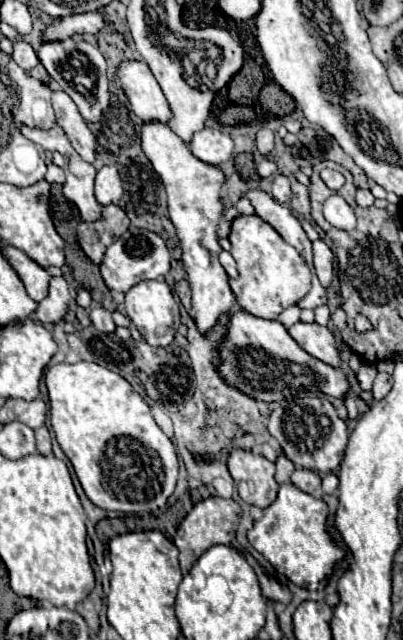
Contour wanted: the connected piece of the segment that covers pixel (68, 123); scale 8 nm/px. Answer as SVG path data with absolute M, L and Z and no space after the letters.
M52 92L52 106L56 110L56 122L64 128L68 140L82 160L94 164L96 160L96 136L92 134L88 122L78 112L78 106L66 92Z

